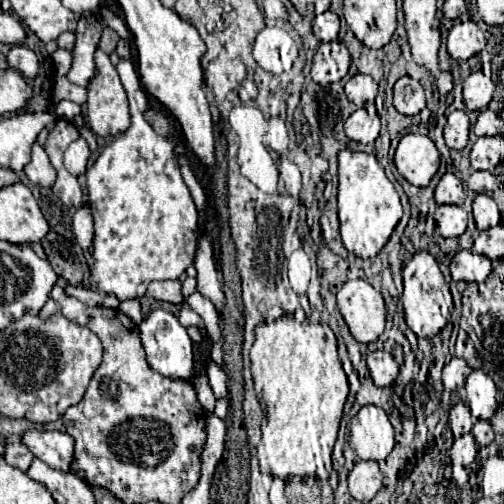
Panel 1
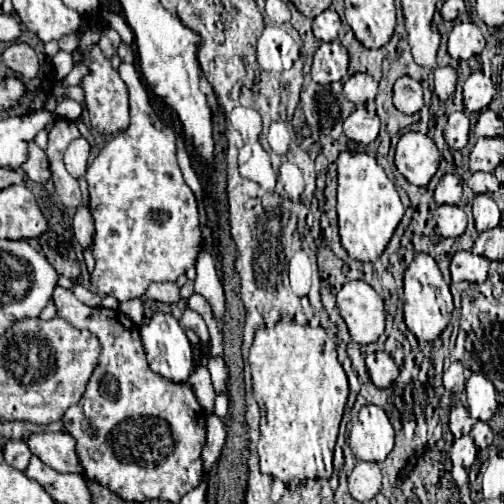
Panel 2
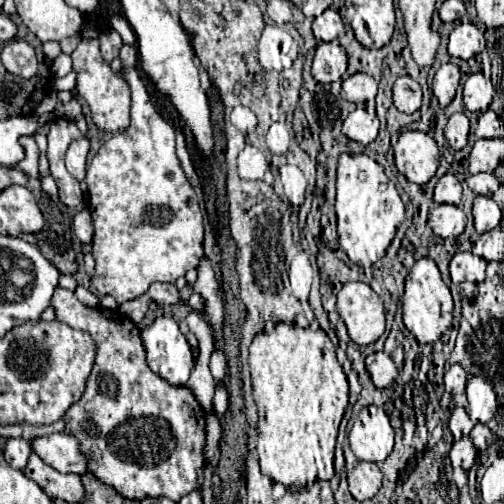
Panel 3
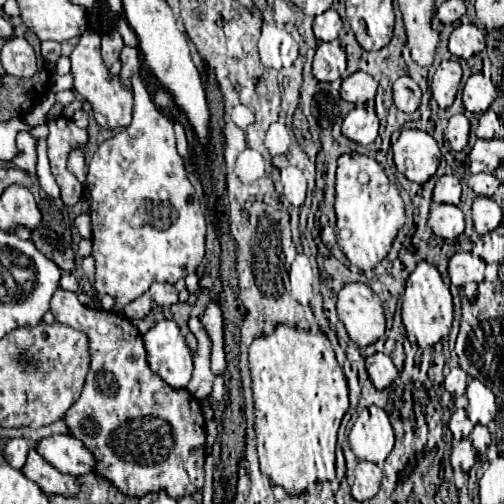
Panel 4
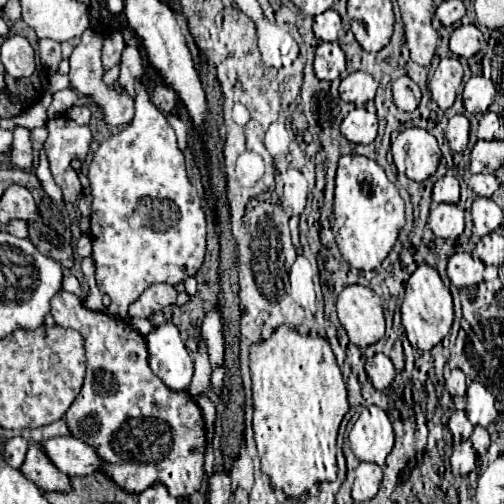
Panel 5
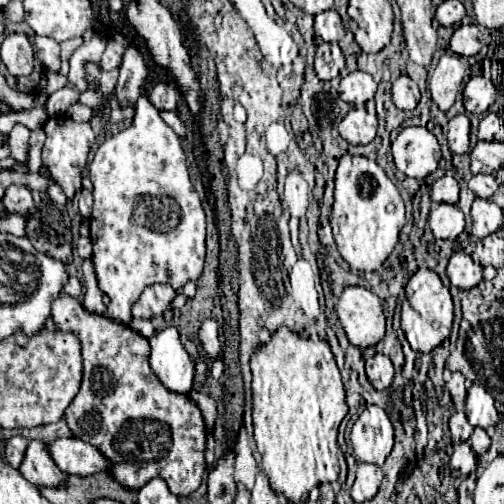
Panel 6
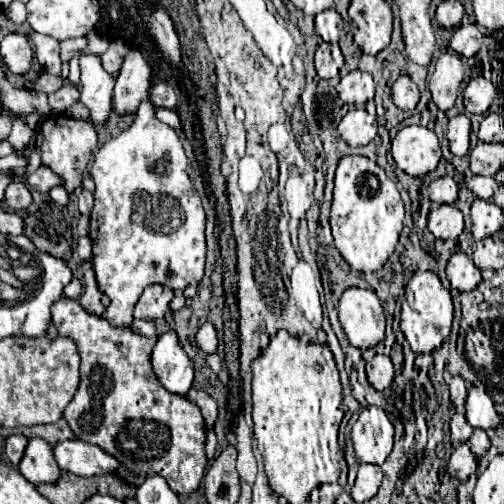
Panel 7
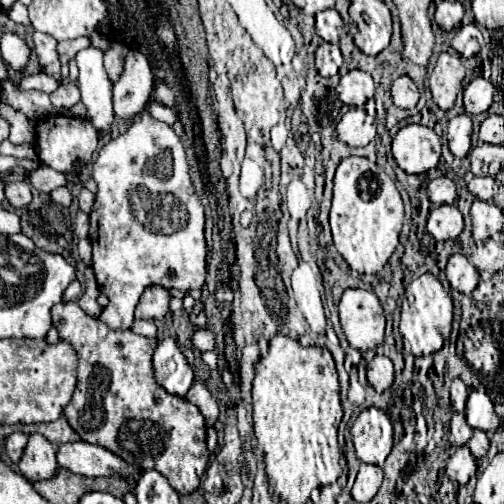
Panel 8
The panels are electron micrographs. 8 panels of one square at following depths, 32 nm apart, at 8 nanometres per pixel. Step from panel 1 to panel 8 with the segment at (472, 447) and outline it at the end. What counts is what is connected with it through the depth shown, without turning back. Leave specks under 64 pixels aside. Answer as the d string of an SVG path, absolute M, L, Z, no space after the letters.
M460 446L448 460L446 474L458 484L466 484L476 474L476 458L468 446Z

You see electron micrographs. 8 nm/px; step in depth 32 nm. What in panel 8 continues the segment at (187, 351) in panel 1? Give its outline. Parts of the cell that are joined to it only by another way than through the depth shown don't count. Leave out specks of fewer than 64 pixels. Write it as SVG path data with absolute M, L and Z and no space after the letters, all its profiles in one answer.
M166 336L154 350L154 372L158 384L176 396L186 396L192 386L194 374L184 352L178 348L174 336Z

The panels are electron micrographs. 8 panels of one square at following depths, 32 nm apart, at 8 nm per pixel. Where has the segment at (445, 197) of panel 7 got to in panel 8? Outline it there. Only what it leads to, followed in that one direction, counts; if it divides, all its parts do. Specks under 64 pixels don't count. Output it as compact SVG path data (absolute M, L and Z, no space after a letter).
M448 176L434 178L428 184L428 198L432 204L454 204L456 200L456 184Z

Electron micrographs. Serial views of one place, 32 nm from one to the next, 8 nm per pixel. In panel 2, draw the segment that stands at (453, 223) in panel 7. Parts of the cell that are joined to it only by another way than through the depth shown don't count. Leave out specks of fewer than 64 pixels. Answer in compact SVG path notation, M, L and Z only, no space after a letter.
M438 206L434 210L436 234L444 238L456 238L466 230L466 214L460 206Z

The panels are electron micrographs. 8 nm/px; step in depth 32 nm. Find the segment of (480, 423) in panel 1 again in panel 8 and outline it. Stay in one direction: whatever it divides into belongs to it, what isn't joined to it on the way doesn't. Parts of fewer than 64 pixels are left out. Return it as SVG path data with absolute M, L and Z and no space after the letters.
M474 430L474 436L470 438L468 442L470 450L472 450L472 456L474 458L482 458L486 452L488 452L488 446L490 446L490 440L486 436L484 430Z

